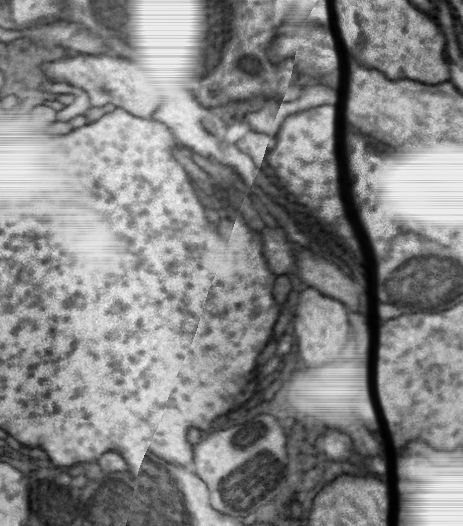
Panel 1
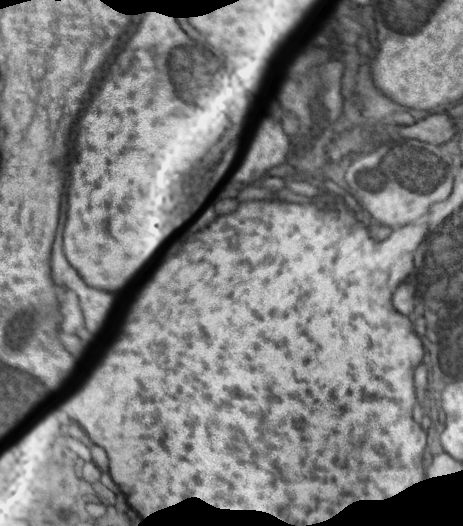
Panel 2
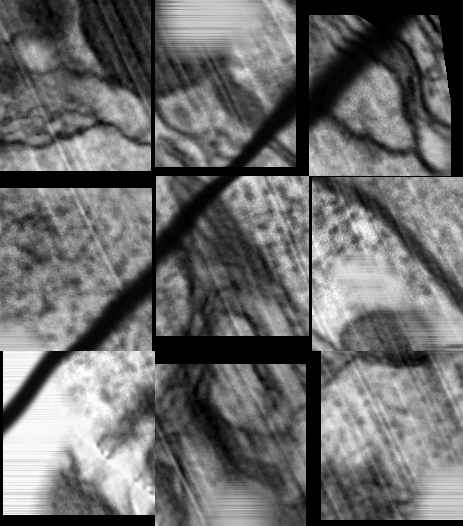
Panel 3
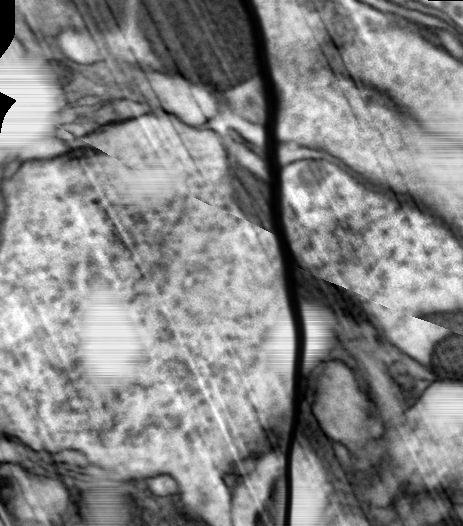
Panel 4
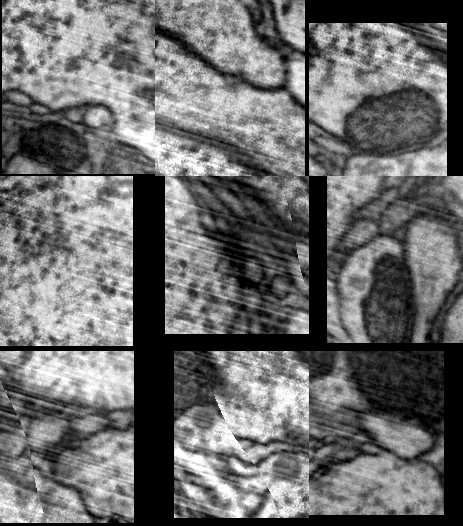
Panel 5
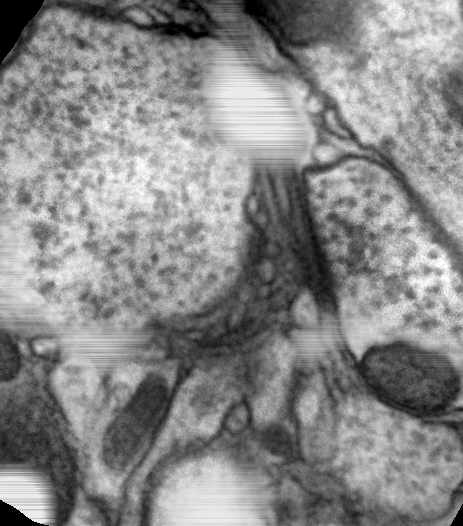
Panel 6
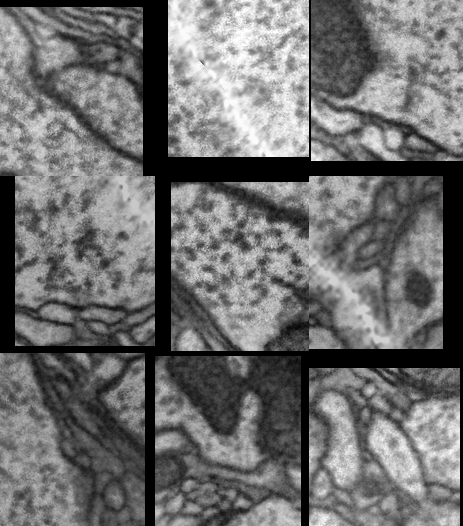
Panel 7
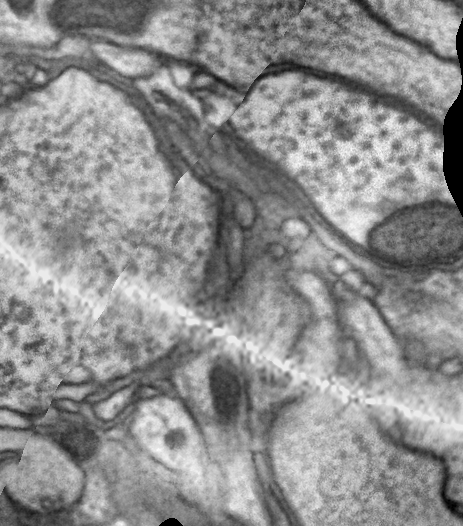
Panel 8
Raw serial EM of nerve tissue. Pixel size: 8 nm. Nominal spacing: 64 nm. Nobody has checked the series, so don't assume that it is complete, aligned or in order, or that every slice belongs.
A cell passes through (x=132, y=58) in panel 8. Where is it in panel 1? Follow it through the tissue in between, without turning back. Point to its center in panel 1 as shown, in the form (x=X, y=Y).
(x=111, y=80)

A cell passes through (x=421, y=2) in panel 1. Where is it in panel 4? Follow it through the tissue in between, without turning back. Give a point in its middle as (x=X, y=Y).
(x=452, y=45)

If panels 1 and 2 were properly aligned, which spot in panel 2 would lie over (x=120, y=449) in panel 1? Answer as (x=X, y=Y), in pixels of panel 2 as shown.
(x=386, y=296)

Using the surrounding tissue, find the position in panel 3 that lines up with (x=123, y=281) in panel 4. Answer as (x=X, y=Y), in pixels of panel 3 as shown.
(x=34, y=293)

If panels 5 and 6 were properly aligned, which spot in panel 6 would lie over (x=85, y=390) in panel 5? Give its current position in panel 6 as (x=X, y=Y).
(x=348, y=481)

